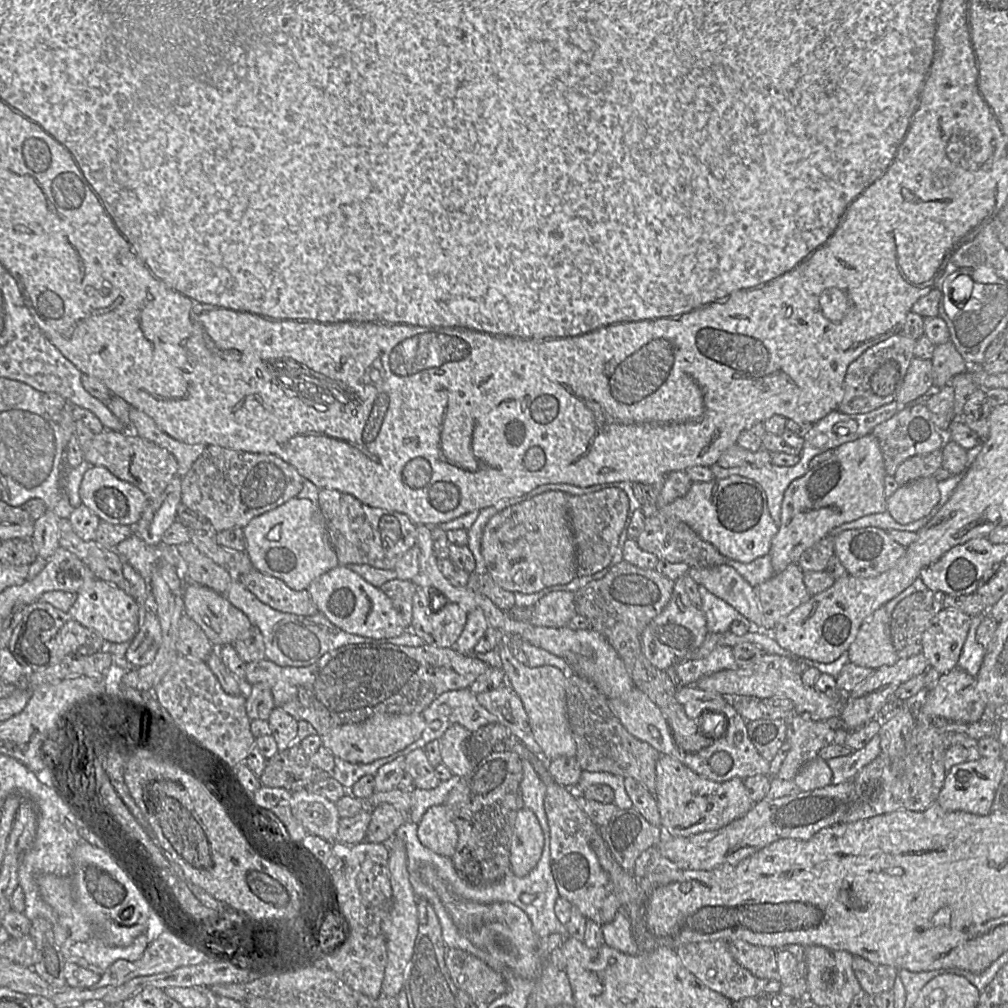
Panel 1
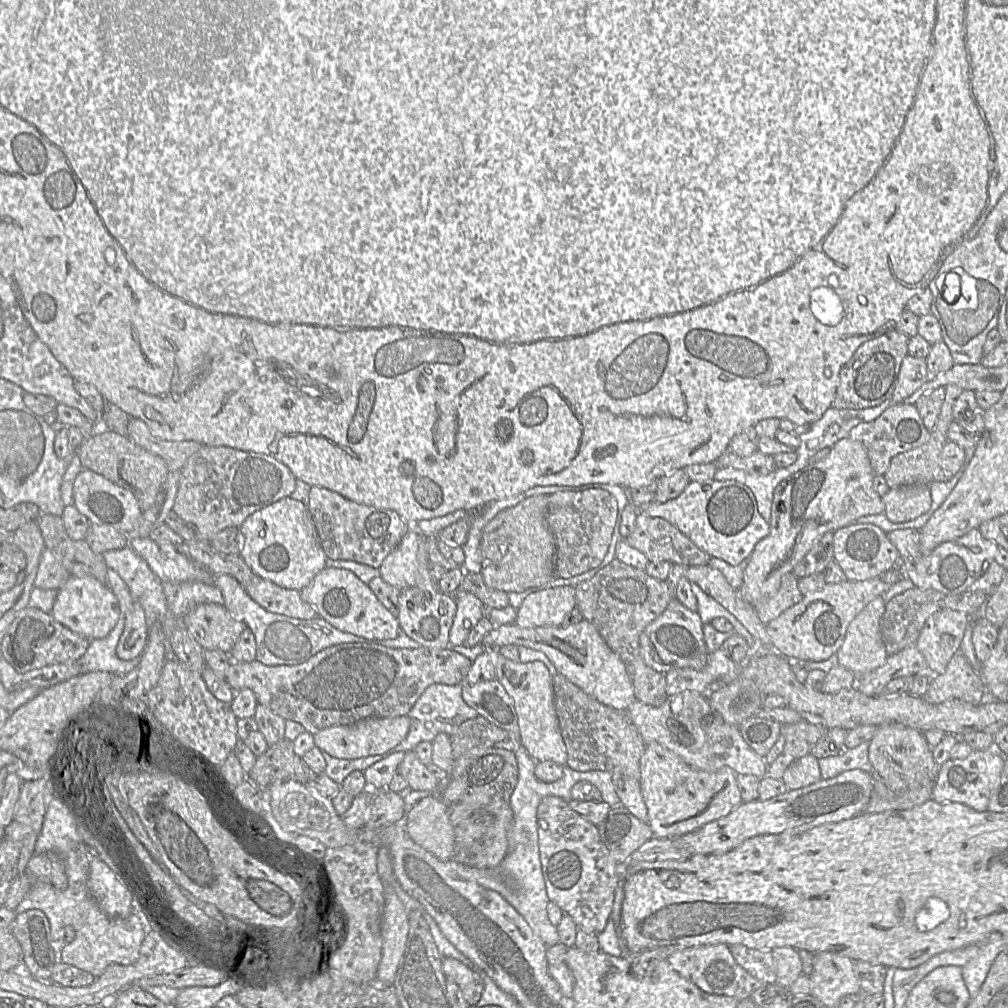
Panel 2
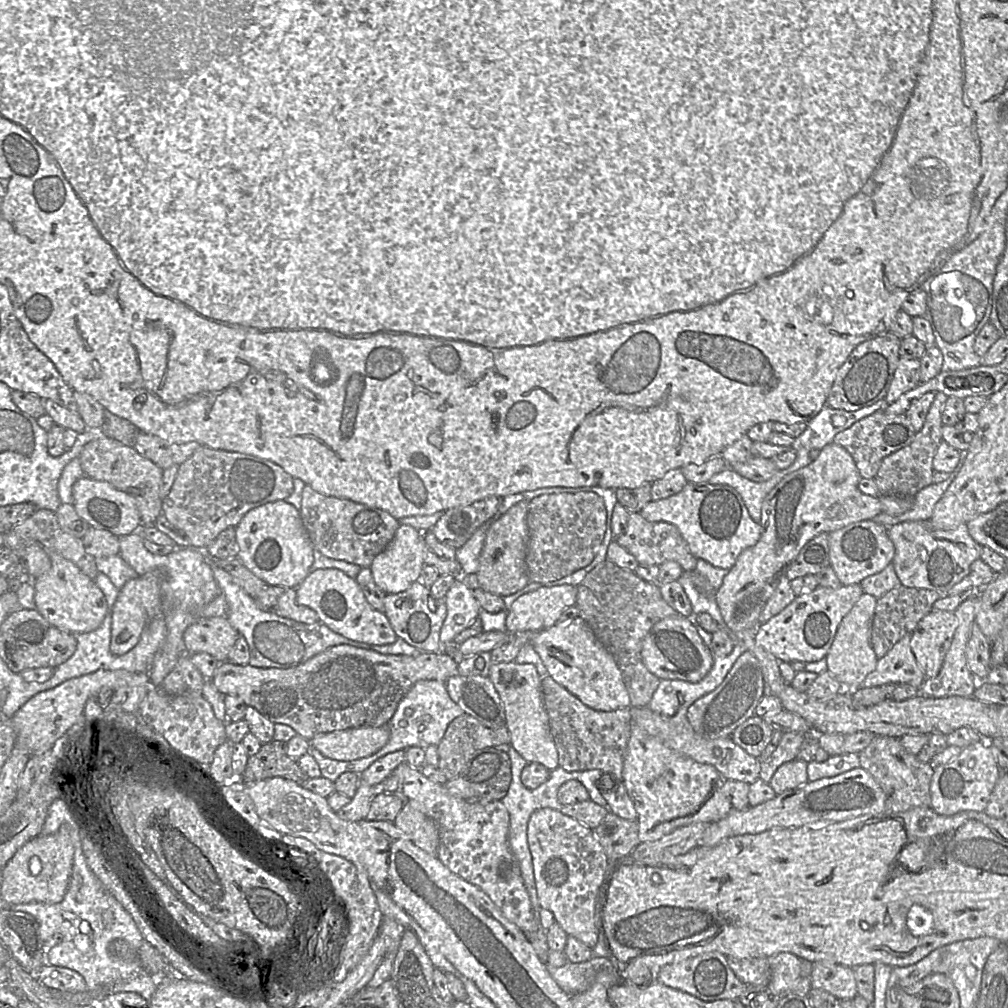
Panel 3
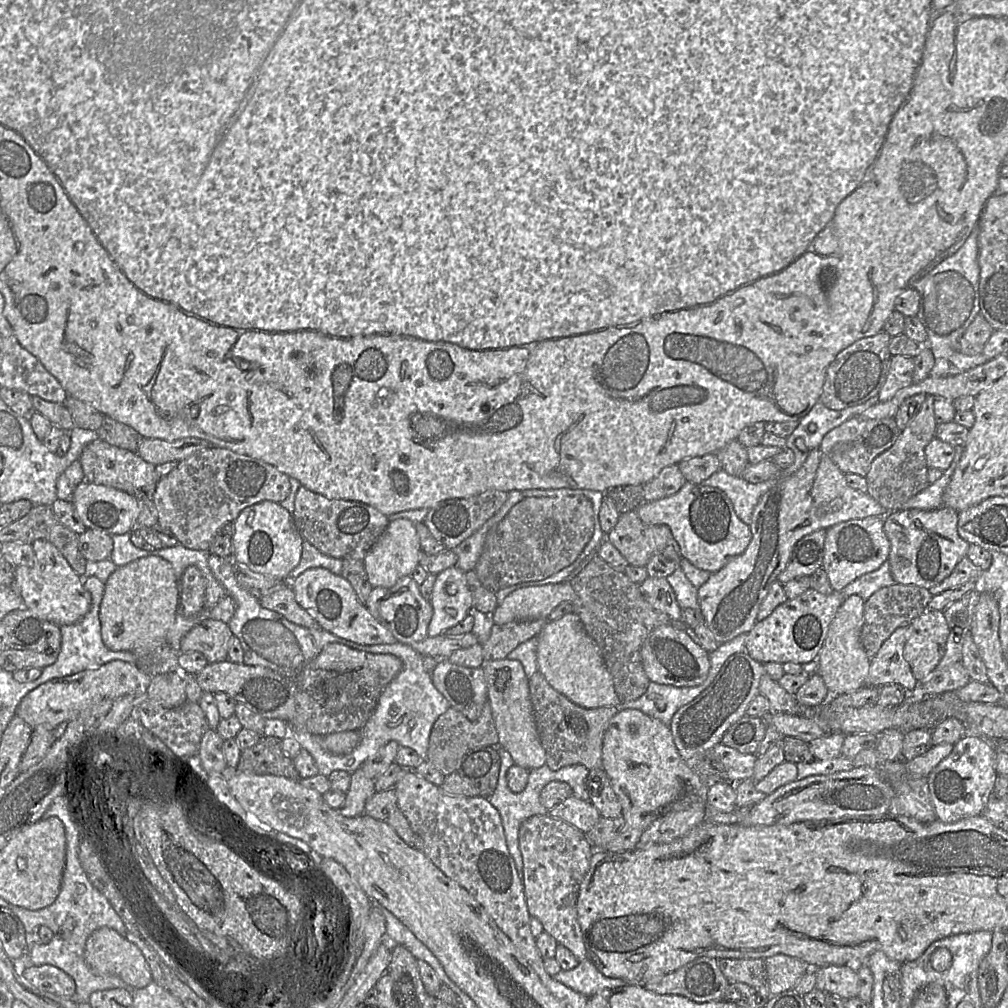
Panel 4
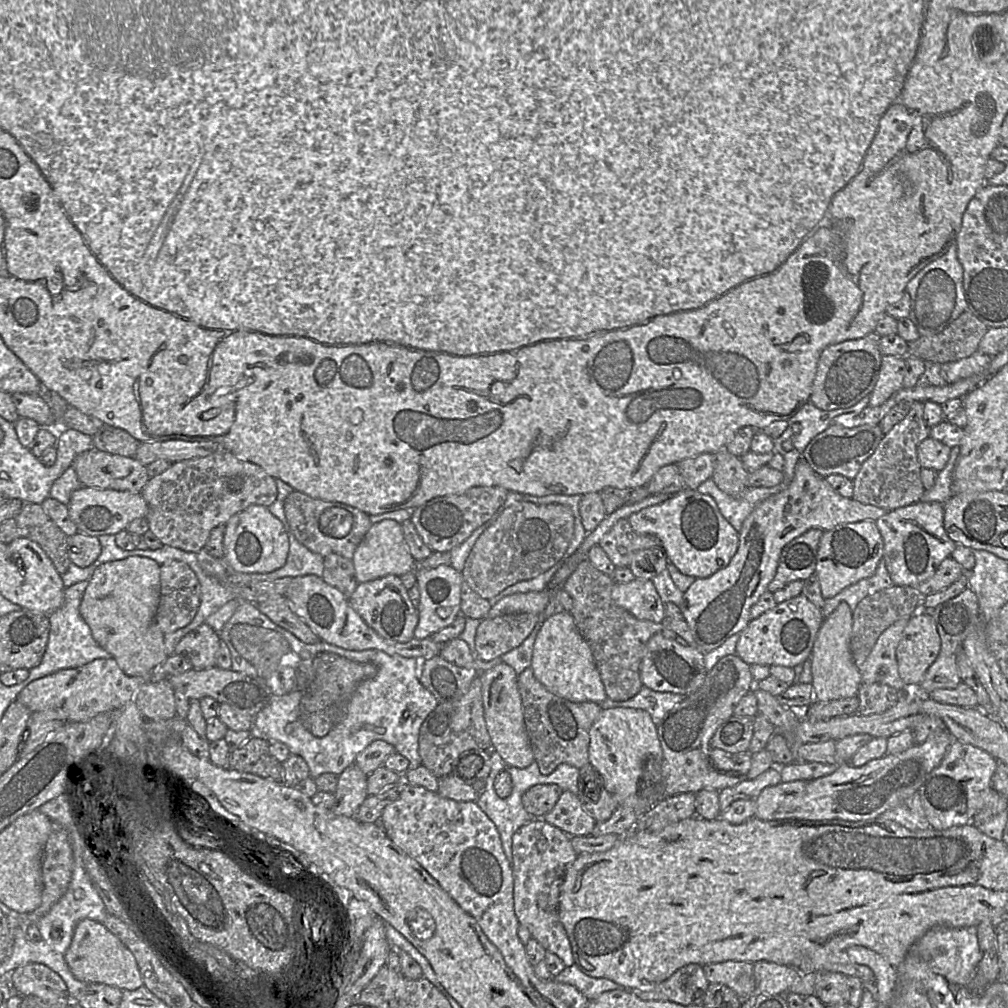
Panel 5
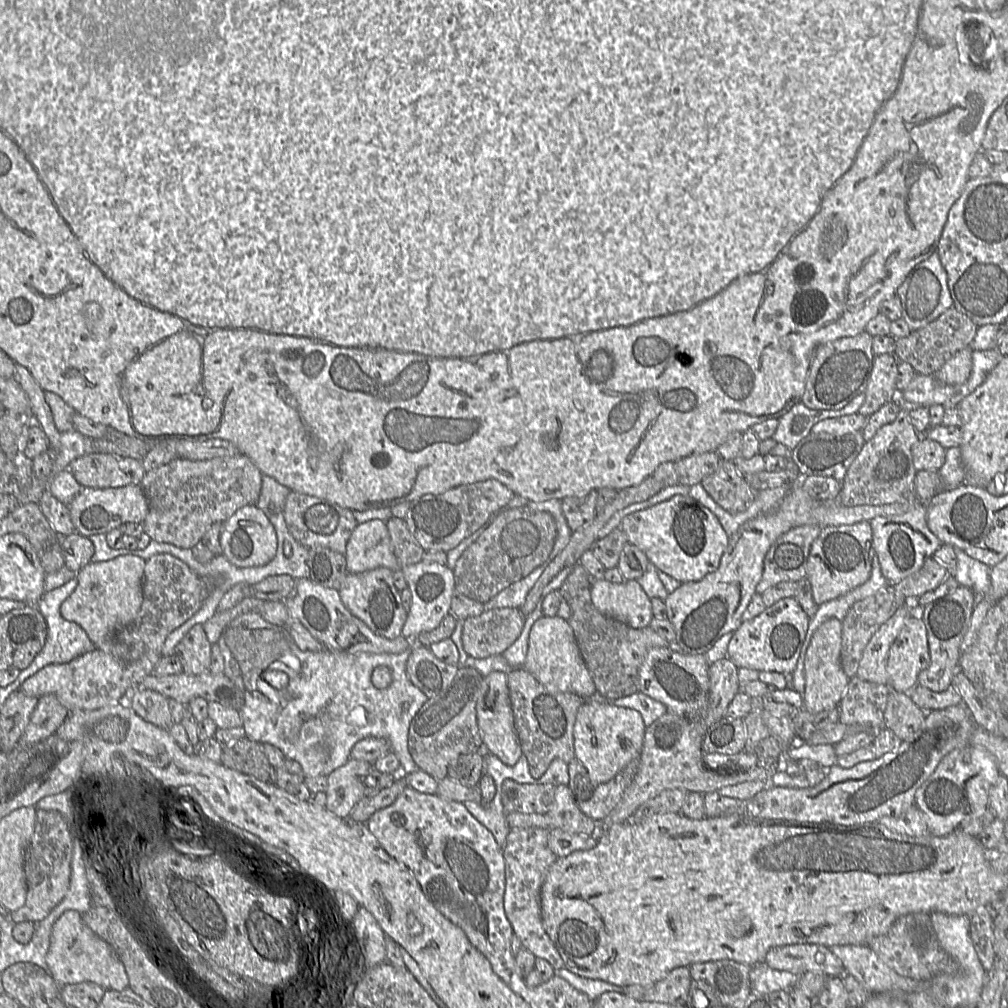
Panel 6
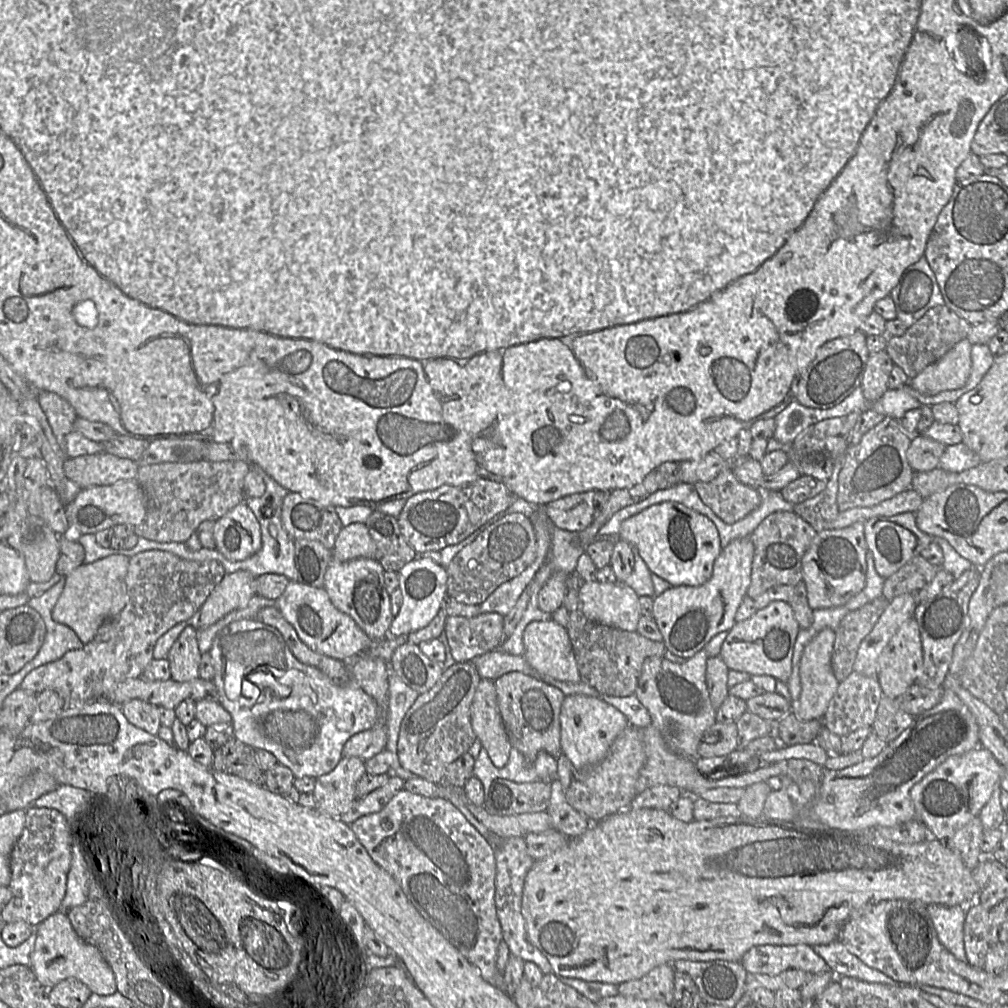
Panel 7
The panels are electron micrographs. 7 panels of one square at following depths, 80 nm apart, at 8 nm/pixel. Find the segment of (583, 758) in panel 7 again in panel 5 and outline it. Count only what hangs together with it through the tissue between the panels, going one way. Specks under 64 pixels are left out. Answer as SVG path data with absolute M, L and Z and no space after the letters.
M619 707L603 709L590 728L588 753L589 764L601 775L604 788L620 804L638 792L646 760L662 755L657 725L643 710Z

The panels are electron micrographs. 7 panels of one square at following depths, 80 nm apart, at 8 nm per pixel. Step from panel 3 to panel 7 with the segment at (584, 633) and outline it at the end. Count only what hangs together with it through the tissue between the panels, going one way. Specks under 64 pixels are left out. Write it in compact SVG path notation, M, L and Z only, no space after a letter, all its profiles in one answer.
M552 619L532 621L523 632L524 657L540 678L552 678L564 682L581 682L575 655L566 627Z

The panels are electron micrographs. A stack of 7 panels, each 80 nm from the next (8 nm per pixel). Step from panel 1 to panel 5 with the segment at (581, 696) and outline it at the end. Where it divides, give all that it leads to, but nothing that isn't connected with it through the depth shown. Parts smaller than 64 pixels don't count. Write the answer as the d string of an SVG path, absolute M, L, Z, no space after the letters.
M531 668L518 674L517 684L534 762L537 763L540 773L545 776L550 775L560 764L568 764L578 769L589 764L590 728L603 710L601 706L593 702L571 702L552 694L536 679Z

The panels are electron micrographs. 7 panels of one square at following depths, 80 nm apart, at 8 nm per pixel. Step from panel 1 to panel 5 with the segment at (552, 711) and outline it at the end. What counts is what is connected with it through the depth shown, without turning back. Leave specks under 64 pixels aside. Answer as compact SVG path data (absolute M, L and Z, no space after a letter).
M502 662L489 670L479 673L482 681L484 718L488 733L491 738L491 743L494 746L495 751L510 767L518 769L528 767L534 762L534 755L524 722L522 700L517 684L518 674L511 666L505 662Z

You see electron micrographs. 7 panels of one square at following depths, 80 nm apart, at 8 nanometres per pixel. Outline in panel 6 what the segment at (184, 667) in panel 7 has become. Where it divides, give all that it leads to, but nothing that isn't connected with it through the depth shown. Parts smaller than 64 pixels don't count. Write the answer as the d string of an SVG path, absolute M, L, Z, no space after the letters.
M202 624L194 625L176 645L176 655L183 666L183 673L197 675L209 672L212 644L207 639Z

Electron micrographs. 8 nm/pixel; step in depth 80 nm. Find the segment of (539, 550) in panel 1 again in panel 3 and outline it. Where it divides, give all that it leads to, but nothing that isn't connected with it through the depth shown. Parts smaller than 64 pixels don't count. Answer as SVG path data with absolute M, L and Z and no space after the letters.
M527 500L515 504L496 520L486 532L476 572L479 584L485 591L504 597L516 593L530 583L525 562L528 543L526 521L528 505L529 501Z

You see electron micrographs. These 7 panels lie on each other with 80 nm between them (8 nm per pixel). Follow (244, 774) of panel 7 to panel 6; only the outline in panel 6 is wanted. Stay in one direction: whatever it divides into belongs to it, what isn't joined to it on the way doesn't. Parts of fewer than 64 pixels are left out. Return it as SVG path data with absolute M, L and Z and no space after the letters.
M246 737L231 747L223 748L221 764L262 782L276 782L276 768L269 763L263 751L263 744Z

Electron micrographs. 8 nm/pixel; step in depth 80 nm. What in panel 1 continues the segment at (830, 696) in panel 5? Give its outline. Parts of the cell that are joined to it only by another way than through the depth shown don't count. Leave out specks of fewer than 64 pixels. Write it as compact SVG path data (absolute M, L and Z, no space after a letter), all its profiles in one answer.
M884 605L864 621L847 650L850 663L876 670L900 659L892 642L890 621Z

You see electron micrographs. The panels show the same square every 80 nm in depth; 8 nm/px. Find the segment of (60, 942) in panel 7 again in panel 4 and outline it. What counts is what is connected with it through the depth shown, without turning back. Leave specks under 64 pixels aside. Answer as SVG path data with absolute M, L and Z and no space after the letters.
M108 927L99 928L89 936L85 945L85 961L94 973L118 976L132 990L144 988L152 982L150 969L138 947Z

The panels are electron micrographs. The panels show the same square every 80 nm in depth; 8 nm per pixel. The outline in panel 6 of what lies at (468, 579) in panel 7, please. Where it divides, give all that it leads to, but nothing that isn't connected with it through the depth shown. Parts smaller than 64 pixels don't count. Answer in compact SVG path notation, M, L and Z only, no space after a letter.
M523 506L520 508L512 508L504 511L485 529L485 531L462 553L462 555L457 560L456 565L453 569L454 580L455 580L455 592L463 596L466 596L472 600L481 603L486 603L492 597L497 595L500 591L502 591L512 583L517 582L528 576L537 567L545 563L551 562L549 561L549 558L553 551L557 534L558 534L558 530L555 519L551 514L547 512L532 510L528 506Z

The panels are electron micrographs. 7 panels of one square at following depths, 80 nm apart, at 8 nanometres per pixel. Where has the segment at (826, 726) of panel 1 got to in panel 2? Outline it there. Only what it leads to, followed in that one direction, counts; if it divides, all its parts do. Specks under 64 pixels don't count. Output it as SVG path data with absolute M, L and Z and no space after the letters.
M805 720L781 726L781 734L785 737L784 749L767 767L765 774L765 777L773 779L781 779L786 768L795 760L808 755L817 742L826 738L828 732L824 727Z

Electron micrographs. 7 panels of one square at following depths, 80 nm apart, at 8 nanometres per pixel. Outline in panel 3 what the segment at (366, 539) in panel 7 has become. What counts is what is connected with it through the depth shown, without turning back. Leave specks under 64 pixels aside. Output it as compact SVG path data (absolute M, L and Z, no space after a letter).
M400 524L389 545L370 565L376 585L386 594L399 593L418 581L424 563L423 533Z

